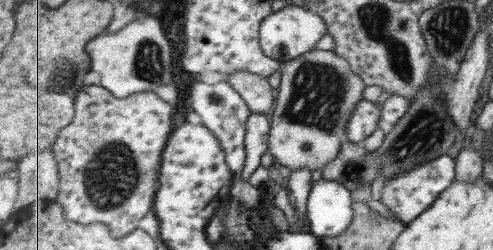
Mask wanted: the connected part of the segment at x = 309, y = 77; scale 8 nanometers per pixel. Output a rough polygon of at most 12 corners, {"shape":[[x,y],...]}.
{"shape":[[335,50],[284,62],[269,152],[323,170],[368,85]]}

